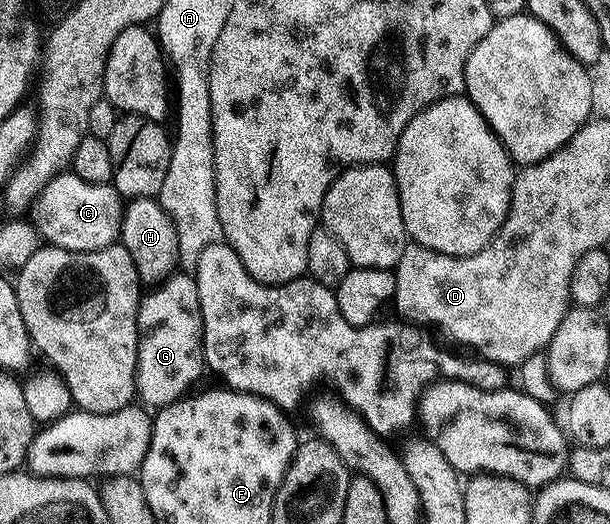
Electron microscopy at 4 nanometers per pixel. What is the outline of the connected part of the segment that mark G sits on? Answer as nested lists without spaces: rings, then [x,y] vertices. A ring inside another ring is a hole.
[[[173,272],[169,274],[160,284],[154,285],[153,290],[144,295],[141,300],[141,307],[137,313],[137,324],[142,331],[148,332],[153,330],[150,334],[146,333],[139,343],[137,351],[137,376],[139,379],[139,394],[143,399],[145,397],[144,405],[149,408],[160,408],[162,406],[169,406],[173,402],[178,402],[180,398],[186,397],[194,389],[193,385],[201,378],[201,373],[206,373],[207,367],[205,365],[205,345],[203,344],[203,316],[199,308],[199,292],[197,291],[197,280],[192,273],[189,272]]]

